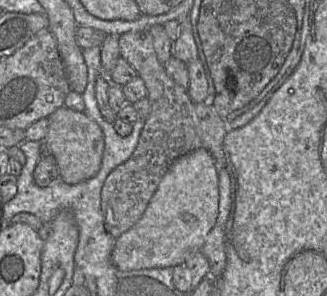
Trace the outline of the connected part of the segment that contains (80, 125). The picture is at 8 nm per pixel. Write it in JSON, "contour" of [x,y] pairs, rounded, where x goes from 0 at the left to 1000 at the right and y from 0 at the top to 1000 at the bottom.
{"contour":[[[202,358],[171,368],[147,392],[147,439],[131,486],[141,520],[162,524],[171,541],[183,605],[208,622],[235,622],[287,598],[309,564],[321,486],[318,456],[306,426],[260,378],[229,375]]]}

